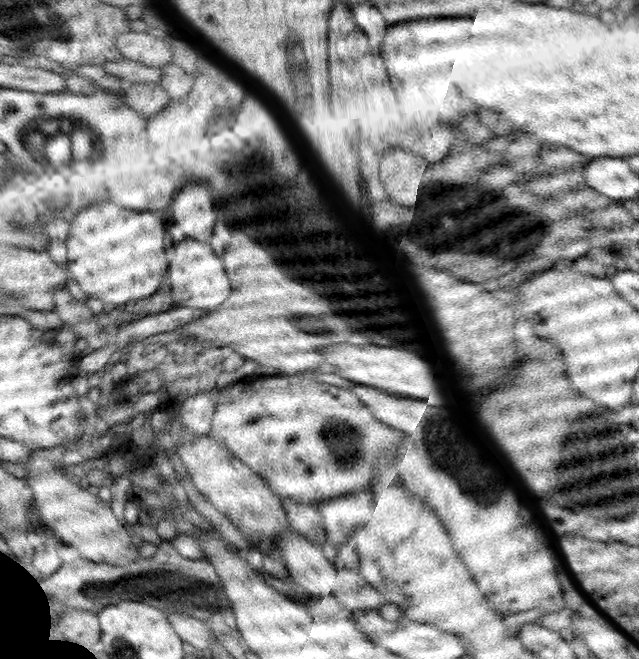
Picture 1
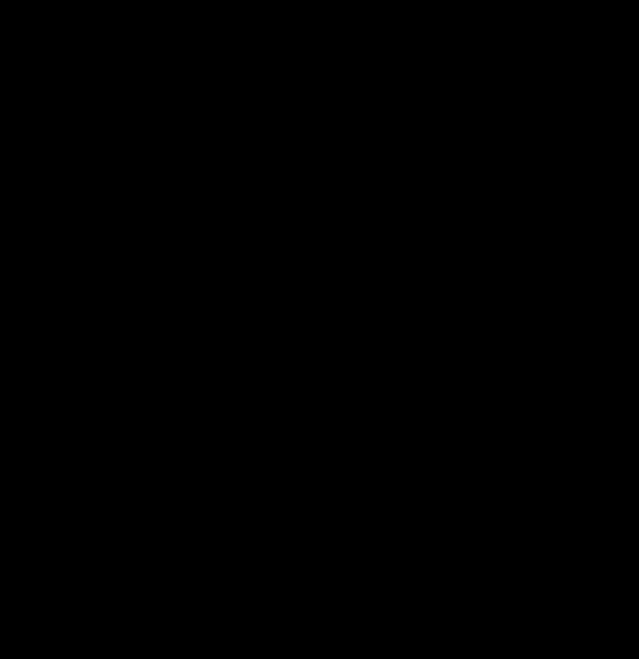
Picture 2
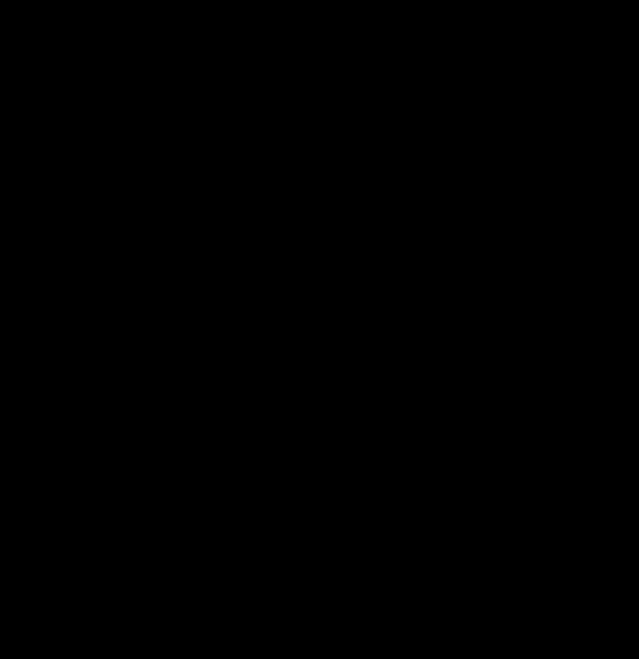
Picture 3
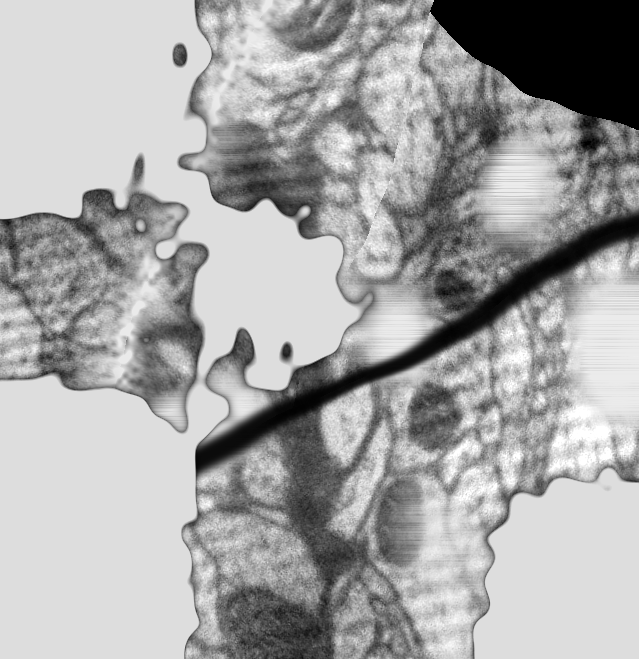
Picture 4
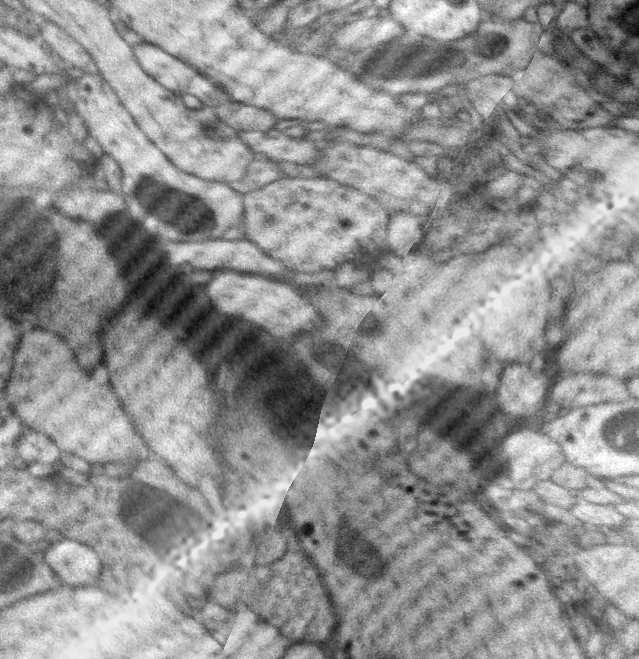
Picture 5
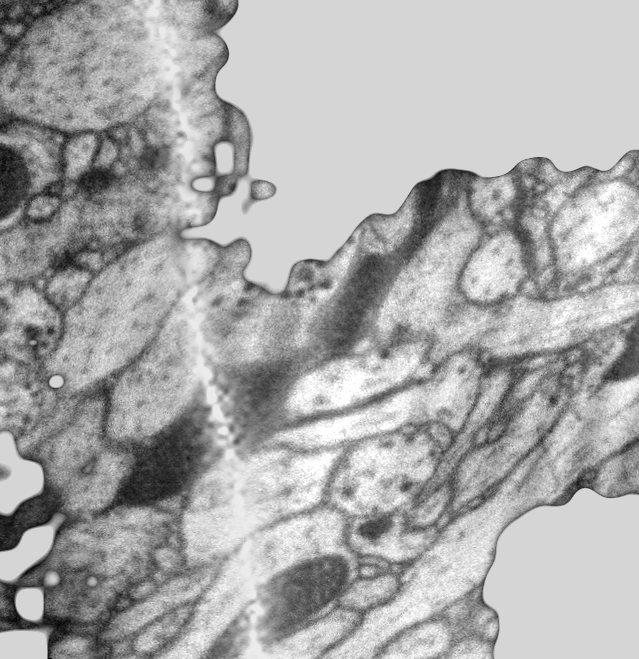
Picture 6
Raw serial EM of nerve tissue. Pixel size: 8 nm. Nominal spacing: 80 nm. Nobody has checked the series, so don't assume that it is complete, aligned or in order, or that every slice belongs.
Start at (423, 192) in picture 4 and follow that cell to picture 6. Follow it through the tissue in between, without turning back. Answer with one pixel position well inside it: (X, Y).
(596, 224)

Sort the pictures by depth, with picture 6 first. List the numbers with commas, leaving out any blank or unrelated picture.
6, 5, 1, 4

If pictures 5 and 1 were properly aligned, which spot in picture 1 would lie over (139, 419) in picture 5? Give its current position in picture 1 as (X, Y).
(489, 311)

